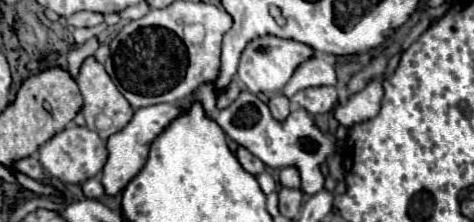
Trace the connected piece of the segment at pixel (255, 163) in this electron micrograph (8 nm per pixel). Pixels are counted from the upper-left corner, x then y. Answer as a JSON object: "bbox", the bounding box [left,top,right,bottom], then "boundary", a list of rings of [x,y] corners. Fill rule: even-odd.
{"bbox":[236,147,264,175],"boundary":[[[238,147],[238,151],[236,151],[236,157],[238,157],[238,161],[240,161],[240,165],[248,171],[248,173],[252,173],[252,175],[258,175],[258,173],[262,173],[264,171],[264,163],[258,159],[258,157],[254,157],[248,149],[244,149],[244,147]]]}

